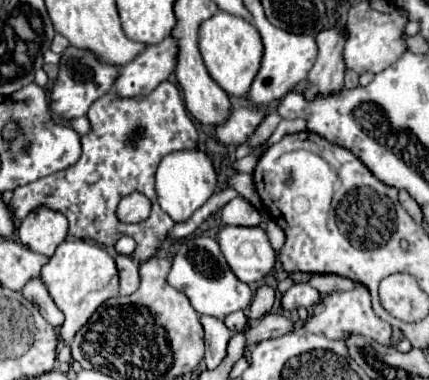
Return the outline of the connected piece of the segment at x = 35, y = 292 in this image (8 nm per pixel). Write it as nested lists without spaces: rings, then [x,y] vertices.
[[[33,279],[33,281],[27,281],[25,283],[25,289],[21,291],[21,295],[25,297],[25,299],[29,299],[37,309],[39,309],[39,313],[53,325],[53,327],[59,327],[61,323],[63,323],[63,313],[55,307],[55,303],[53,303],[53,299],[49,297],[49,293],[47,293],[47,289],[45,289],[45,285],[43,285],[43,281],[41,279]]]

